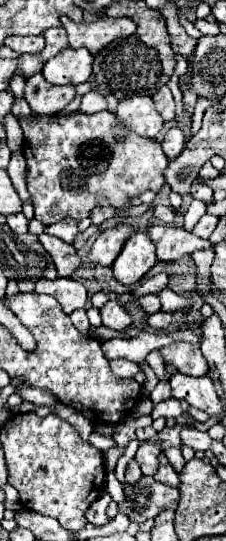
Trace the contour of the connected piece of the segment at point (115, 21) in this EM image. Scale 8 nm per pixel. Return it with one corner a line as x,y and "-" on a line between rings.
63,18
63,28
67,30
69,36
69,46
71,48
87,48
91,54
99,54
105,46
109,46
115,38
119,36
131,36
135,34
137,26
131,18
99,18
97,22
81,22
75,24
69,18

